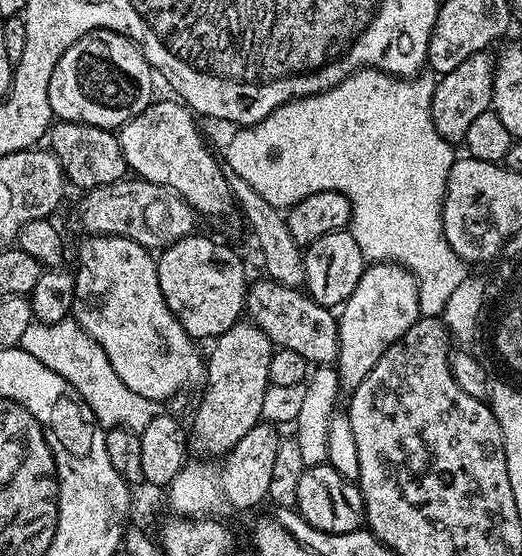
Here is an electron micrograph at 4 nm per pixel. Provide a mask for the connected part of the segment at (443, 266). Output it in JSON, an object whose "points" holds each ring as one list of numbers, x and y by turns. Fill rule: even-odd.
{"points":[[360,68,358,72,354,72,351,76,346,76,340,84,333,86,329,90,318,92,312,96,301,96,297,100,290,100,288,104,283,104,277,110,273,110,273,114,269,114,269,118,265,118,261,123,240,127,236,131,239,133,227,144,228,165,226,164,226,167,232,173,235,171,240,176,238,179,242,183,248,183,253,186,257,194,261,194,266,202,271,203,273,207,280,210,286,210,291,205,301,202,301,198,309,198,309,194,317,194,325,190,345,194,351,203,349,230,353,234,357,246,361,246,364,261,400,264,403,268,411,271,419,284,420,317,434,316,439,318,442,317,445,310,445,302,449,302,449,294,453,294,453,290,457,290,457,286,461,286,461,282,465,282,465,278,469,274,469,265,466,260,460,258,451,249,443,233,443,199,447,193,449,170,457,159,457,153,455,153,456,149,448,140,441,138,441,134,437,134,437,126,433,126,431,99,433,98,435,82,436,77,431,74,400,78,391,76,388,72,382,72,379,68]]}

